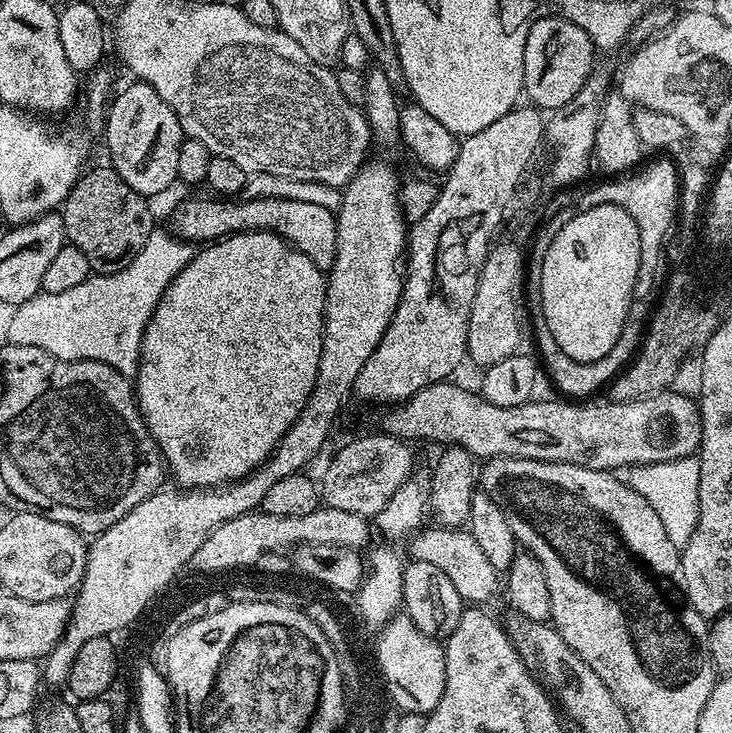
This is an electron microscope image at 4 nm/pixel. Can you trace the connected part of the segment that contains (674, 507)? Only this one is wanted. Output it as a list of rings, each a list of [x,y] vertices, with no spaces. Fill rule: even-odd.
[[[687,456],[677,460],[667,460],[657,464],[638,464],[627,473],[627,483],[650,506],[654,506],[654,514],[662,522],[670,542],[683,549],[694,534],[700,517],[700,499],[698,498],[698,482],[700,481],[700,461],[696,456]]]

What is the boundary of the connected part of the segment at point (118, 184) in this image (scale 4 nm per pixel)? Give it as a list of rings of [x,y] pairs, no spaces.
[[[111,166],[91,168],[81,175],[63,202],[64,235],[67,243],[78,246],[86,254],[93,273],[109,276],[130,266],[142,246],[146,246],[154,224],[149,201],[130,190]]]

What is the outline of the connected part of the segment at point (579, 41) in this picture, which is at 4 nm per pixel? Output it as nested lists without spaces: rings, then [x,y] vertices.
[[[543,16],[534,21],[530,26],[530,34],[526,38],[526,50],[522,58],[522,74],[524,75],[524,92],[529,96],[531,103],[541,110],[559,110],[565,104],[571,102],[582,90],[585,80],[593,71],[592,55],[594,49],[586,30],[582,30],[580,25],[562,20],[554,16]]]

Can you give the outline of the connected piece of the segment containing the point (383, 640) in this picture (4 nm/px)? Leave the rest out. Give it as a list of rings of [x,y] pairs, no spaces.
[[[406,614],[393,616],[379,632],[375,661],[381,670],[383,687],[388,688],[389,698],[401,708],[401,713],[427,717],[438,706],[446,686],[444,644],[423,633]]]

